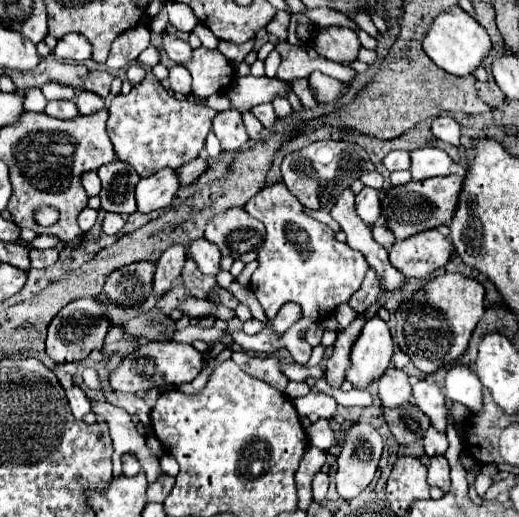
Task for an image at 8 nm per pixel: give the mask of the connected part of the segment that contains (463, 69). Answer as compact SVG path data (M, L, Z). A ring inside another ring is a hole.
M450 7L446 13L438 15L438 19L434 19L430 31L424 37L422 43L426 55L446 73L456 75L456 77L466 77L472 75L480 65L484 65L486 57L492 53L492 41L490 35L486 33L486 29L472 19L464 9Z

